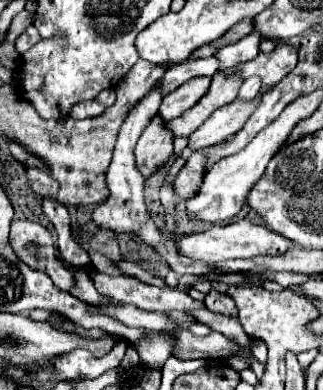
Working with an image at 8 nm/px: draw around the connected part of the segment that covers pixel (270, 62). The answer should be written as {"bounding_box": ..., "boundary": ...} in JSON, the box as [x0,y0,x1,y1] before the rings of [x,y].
{"bounding_box":[220,45,298,89],"boundary":[[[276,45],[274,51],[258,53],[252,61],[246,61],[232,69],[224,69],[220,73],[224,73],[224,75],[242,73],[244,77],[260,75],[262,87],[270,89],[296,67],[296,61],[298,61],[298,51],[292,45]]]}

